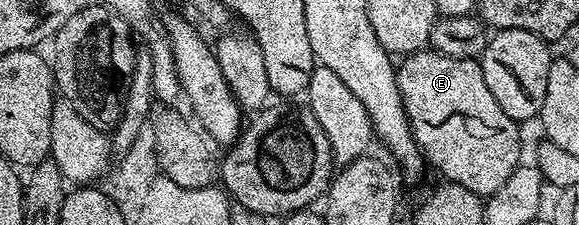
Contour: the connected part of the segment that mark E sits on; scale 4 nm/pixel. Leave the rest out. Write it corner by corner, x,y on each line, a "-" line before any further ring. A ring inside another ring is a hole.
432,49
414,51
404,56
396,68
401,104
409,118
413,139
420,149
424,162
441,174
442,180
463,185
471,193
488,197
503,189
503,181
517,170
521,159
521,135
517,132
518,120
507,117
499,109
499,101
491,97
487,81
483,81
483,69
477,59
447,57

